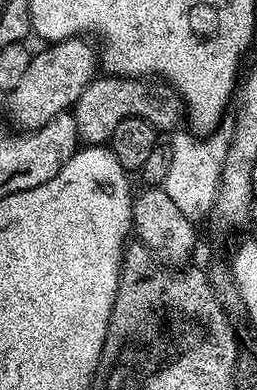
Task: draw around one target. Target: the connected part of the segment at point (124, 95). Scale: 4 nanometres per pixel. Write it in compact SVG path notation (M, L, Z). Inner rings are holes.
M96 76L91 79L85 92L81 92L81 96L75 101L73 117L77 124L80 143L102 146L110 143L117 124L121 124L121 120L126 118L145 120L160 132L174 131L179 126L178 122L184 121L185 107L178 92L162 80Z

